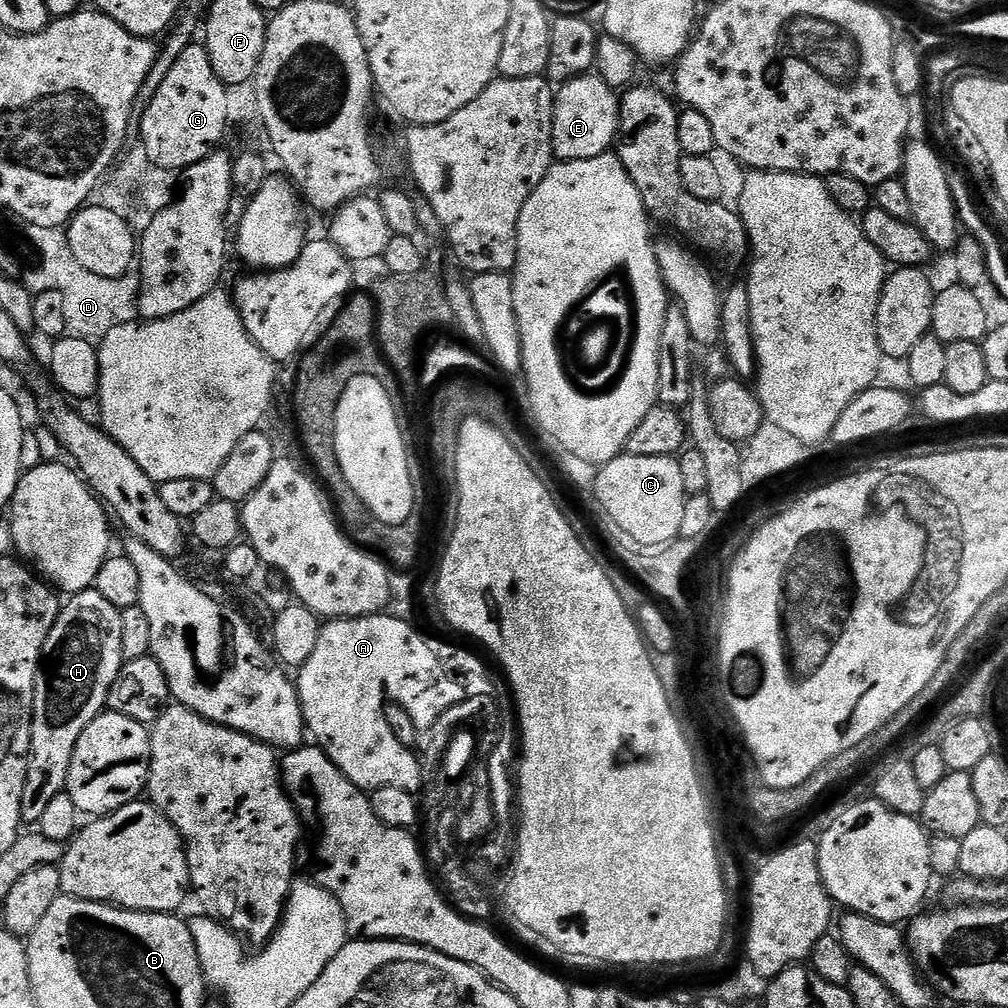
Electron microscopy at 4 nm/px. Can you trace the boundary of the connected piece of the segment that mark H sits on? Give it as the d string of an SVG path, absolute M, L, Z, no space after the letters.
M94 590L75 593L69 600L72 601L69 604L67 601L61 607L60 617L46 638L44 654L40 658L40 676L36 680L30 738L32 753L28 759L26 790L22 790L22 821L25 825L32 824L28 826L39 825L48 803L67 789L74 746L78 746L82 730L86 730L86 726L90 726L90 722L94 722L94 718L105 711L110 686L114 686L114 678L118 678L120 667L125 661L122 654L121 609L110 606L110 602L106 602L106 598Z

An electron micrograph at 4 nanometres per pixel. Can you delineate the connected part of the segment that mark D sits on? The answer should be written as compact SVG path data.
M29 225L28 238L33 248L38 252L38 264L30 270L25 269L22 274L22 283L34 296L46 290L58 289L65 299L64 318L66 329L71 336L80 336L86 340L100 340L115 325L131 324L139 317L139 294L141 280L139 273L132 270L119 280L99 278L89 272L74 258L69 248L68 233L64 228Z

